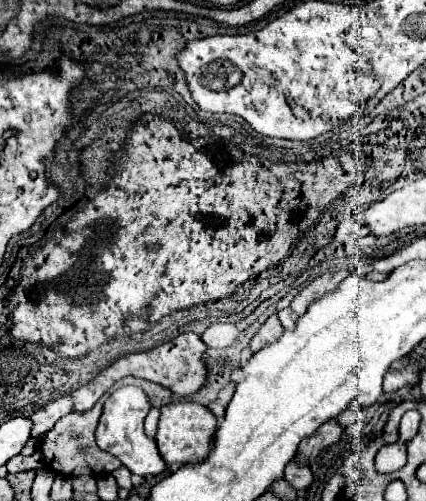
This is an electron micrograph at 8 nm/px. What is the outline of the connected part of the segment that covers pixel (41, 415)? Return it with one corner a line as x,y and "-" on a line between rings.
62,396
50,404
46,404
44,408
36,410
30,420
32,420
32,438
38,440
38,436
44,436
44,432
52,430
52,426
66,414
72,412
72,398
70,396

